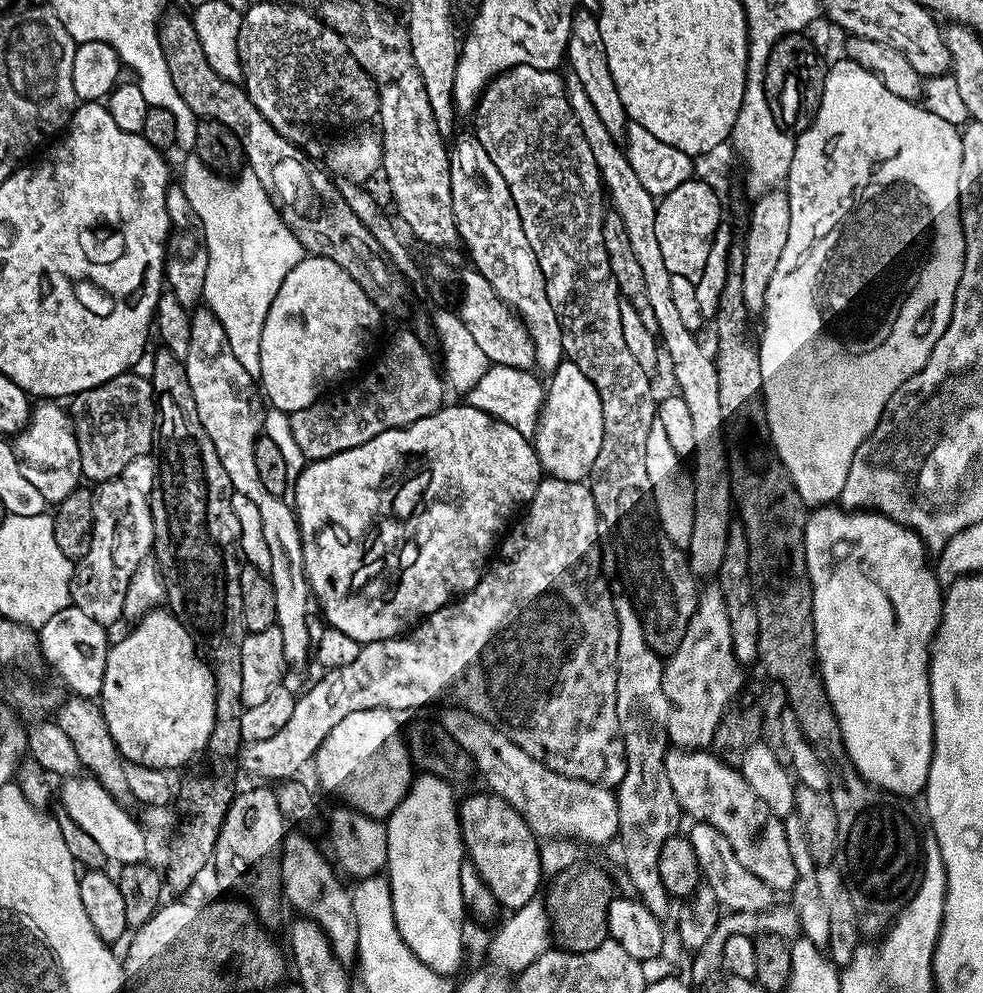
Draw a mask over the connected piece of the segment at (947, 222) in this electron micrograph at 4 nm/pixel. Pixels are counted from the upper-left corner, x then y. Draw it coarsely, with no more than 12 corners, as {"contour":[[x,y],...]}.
{"contour":[[858,62],[786,177],[760,365],[839,501],[964,269],[959,127]]}

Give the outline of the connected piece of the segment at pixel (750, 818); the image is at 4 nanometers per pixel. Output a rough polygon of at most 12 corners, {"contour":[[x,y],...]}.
{"contour":[[669,747],[680,811],[714,826],[773,893],[791,893],[784,820],[739,767]]}

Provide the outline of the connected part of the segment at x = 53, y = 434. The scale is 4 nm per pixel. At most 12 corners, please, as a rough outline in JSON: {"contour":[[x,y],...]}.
{"contour":[[42,400],[12,445],[25,479],[57,506],[81,485],[67,409]]}

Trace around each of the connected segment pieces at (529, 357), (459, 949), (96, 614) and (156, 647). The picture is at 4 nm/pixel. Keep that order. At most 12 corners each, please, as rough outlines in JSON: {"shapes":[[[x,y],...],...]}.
{"shapes":[[[468,266],[459,316],[489,365],[531,369],[524,321]],[[417,775],[386,818],[402,942],[464,960],[458,796]],[[122,478],[93,491],[73,607],[108,628],[155,547],[151,501]],[[148,612],[98,697],[127,763],[207,749],[216,683],[182,622]]]}

